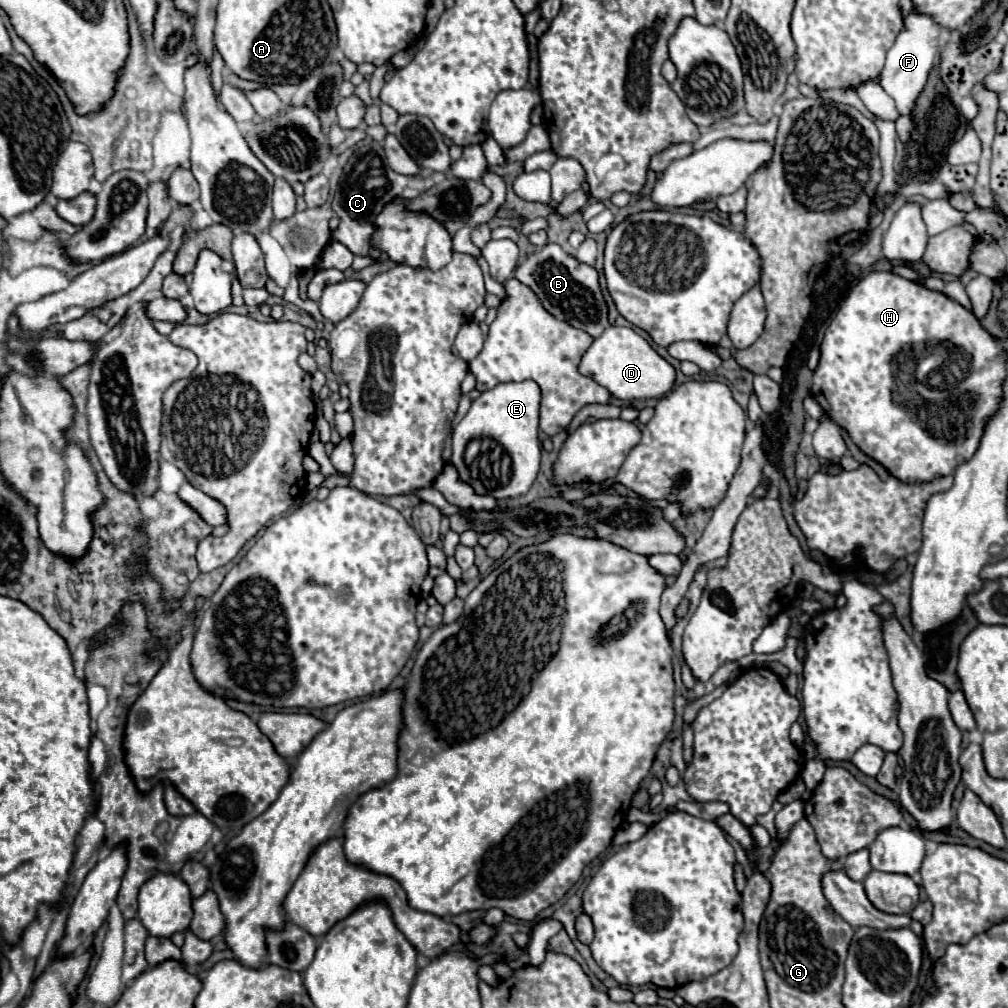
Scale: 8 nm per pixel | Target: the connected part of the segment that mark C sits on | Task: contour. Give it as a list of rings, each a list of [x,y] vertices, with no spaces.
[[[369,141],[359,145],[351,159],[347,161],[341,181],[339,181],[339,191],[333,197],[333,211],[339,217],[339,227],[333,231],[333,239],[347,245],[355,255],[371,255],[379,259],[381,263],[387,259],[387,253],[371,245],[371,235],[375,231],[375,217],[383,211],[383,207],[395,199],[411,201],[419,197],[423,191],[427,191],[433,185],[427,173],[417,173],[417,175],[401,175],[395,173],[389,165],[387,159],[383,157],[383,147],[375,147]]]

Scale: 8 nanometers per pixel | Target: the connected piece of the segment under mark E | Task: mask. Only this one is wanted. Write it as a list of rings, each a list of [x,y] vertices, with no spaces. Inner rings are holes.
[[[519,381],[519,383],[499,383],[497,387],[483,391],[469,407],[467,415],[457,423],[453,429],[453,455],[451,463],[459,473],[459,481],[471,485],[477,495],[491,495],[495,499],[509,499],[509,497],[521,497],[529,491],[533,485],[537,473],[539,473],[539,459],[541,459],[541,443],[539,443],[539,401],[541,391],[535,381]],[[471,439],[495,439],[499,441],[507,455],[511,457],[511,473],[509,477],[505,471],[501,471],[497,479],[497,487],[485,487],[481,481],[473,479],[469,475],[469,469],[463,463],[465,445]]]

